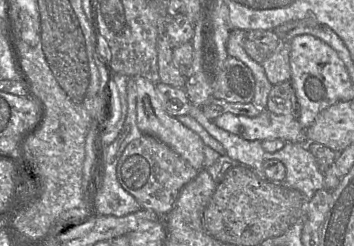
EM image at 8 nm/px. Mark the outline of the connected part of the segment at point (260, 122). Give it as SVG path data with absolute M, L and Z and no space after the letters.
M267 109L256 117L225 113L213 122L219 128L247 141L282 139L285 142L307 143L305 142L305 129L297 118L276 115Z

